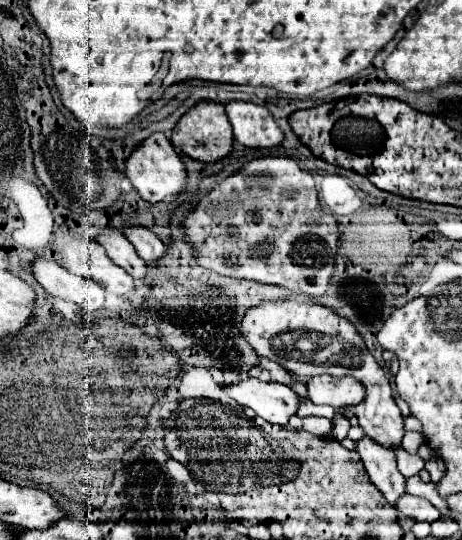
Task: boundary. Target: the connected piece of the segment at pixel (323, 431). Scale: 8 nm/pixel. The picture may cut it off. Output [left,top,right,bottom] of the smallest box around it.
[303,417,331,437]

